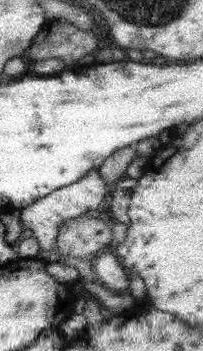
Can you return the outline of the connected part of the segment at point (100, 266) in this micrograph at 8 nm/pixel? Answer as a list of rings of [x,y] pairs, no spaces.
[[[107,247],[95,254],[95,257],[96,280],[113,293],[117,294],[120,290],[126,290],[129,283],[128,274],[120,266],[120,260],[115,255],[115,252],[110,251]]]

